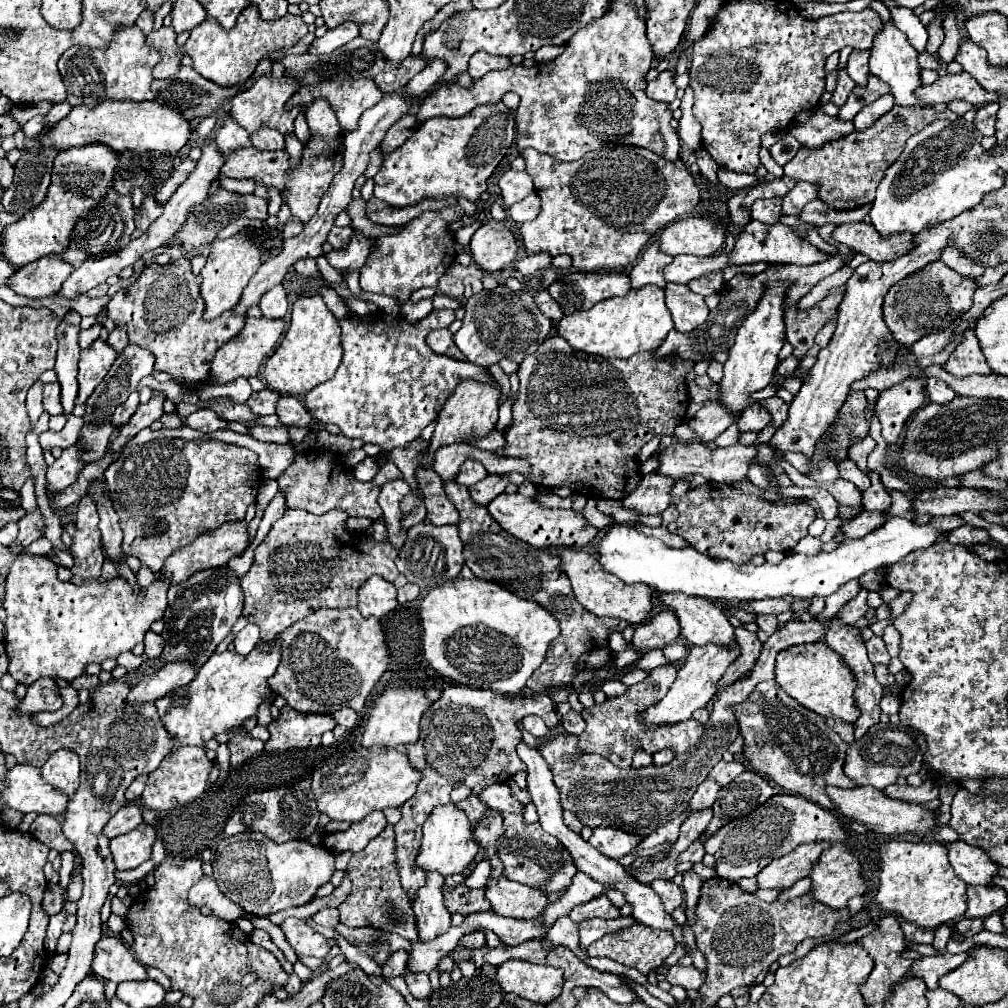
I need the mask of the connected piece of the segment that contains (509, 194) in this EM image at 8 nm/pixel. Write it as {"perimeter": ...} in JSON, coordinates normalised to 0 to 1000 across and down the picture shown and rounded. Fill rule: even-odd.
{"perimeter":[[[503,169],[495,177],[495,187],[499,192],[499,204],[505,206],[511,200],[519,198],[529,190],[529,179],[523,171],[513,171],[513,169]]]}

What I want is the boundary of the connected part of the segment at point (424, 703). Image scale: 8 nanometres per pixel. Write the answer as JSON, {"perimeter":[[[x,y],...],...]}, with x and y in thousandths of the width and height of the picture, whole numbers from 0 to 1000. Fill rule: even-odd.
{"perimeter":[[[408,681],[384,683],[374,692],[372,700],[366,706],[364,720],[360,726],[360,740],[364,744],[368,744],[370,740],[378,740],[380,744],[384,744],[384,742],[412,738],[412,734],[416,734],[416,714],[418,714],[418,708],[424,704],[424,700],[426,700],[426,694],[422,692],[420,683],[408,683]]]}

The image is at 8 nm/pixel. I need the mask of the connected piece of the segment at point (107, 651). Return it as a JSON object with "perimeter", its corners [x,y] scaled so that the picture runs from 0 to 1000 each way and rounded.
{"perimeter":[[[19,550],[7,571],[7,589],[3,595],[3,603],[7,605],[5,645],[9,651],[9,669],[23,681],[31,681],[41,671],[74,675],[84,669],[88,659],[100,659],[106,653],[116,653],[118,649],[128,647],[134,639],[142,637],[148,621],[162,613],[166,603],[166,583],[168,579],[156,573],[148,583],[140,583],[142,589],[136,591],[130,579],[118,571],[108,579],[84,575],[80,581],[74,581],[72,577],[61,577],[57,573],[57,562],[47,552]]]}

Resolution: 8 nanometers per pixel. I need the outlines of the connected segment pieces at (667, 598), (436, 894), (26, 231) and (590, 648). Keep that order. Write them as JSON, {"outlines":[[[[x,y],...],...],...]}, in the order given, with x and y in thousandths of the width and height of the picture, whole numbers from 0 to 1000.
{"outlines":[[[[654,589],[654,593],[672,609],[676,631],[684,639],[711,639],[717,643],[731,643],[729,623],[723,619],[721,611],[711,599],[680,589]]],[[[434,865],[424,867],[424,877],[416,883],[410,905],[412,905],[412,917],[414,917],[414,927],[416,935],[430,933],[432,929],[443,925],[447,919],[447,907],[439,899],[439,869]]],[[[102,143],[59,151],[53,159],[53,173],[45,198],[27,210],[27,214],[23,214],[19,220],[9,222],[3,228],[1,256],[19,266],[49,252],[63,252],[68,246],[70,226],[74,226],[74,218],[78,218],[82,210],[90,210],[90,206],[94,206],[94,202],[106,194],[106,187],[110,187],[116,161],[116,151]]],[[[443,478],[441,488],[457,512],[455,532],[457,532],[459,542],[461,542],[461,560],[469,565],[469,569],[473,573],[479,573],[479,575],[489,575],[495,581],[503,583],[505,587],[519,591],[519,593],[525,593],[525,595],[531,595],[539,603],[545,603],[545,607],[553,613],[553,617],[557,621],[557,631],[553,635],[561,641],[561,647],[557,651],[551,651],[549,643],[543,647],[541,657],[523,675],[525,685],[543,687],[543,685],[559,683],[559,681],[566,683],[570,673],[574,671],[574,665],[580,665],[580,667],[588,669],[588,675],[580,677],[578,683],[588,687],[588,685],[596,683],[600,675],[614,673],[620,667],[624,667],[626,663],[630,663],[628,659],[624,659],[620,663],[612,663],[608,659],[608,647],[606,647],[602,635],[615,615],[590,611],[590,609],[582,607],[570,595],[563,571],[559,567],[555,567],[555,560],[553,560],[555,554],[551,550],[543,550],[541,546],[533,546],[517,536],[509,534],[505,528],[501,528],[485,512],[483,502],[471,500],[471,496],[467,496],[467,490],[461,482],[455,482],[451,478]]]]}

